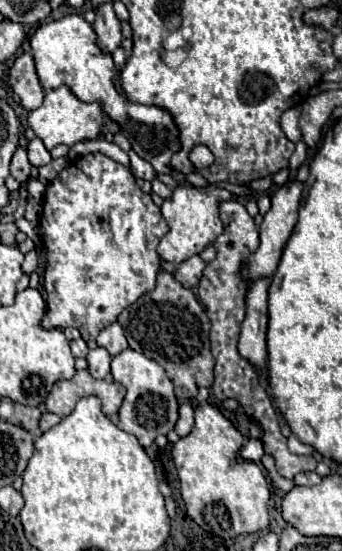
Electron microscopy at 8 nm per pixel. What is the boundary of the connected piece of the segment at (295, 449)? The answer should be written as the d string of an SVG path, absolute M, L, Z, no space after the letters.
M293 434L288 437L288 447L292 453L297 455L311 456L314 452L311 446L300 442Z

